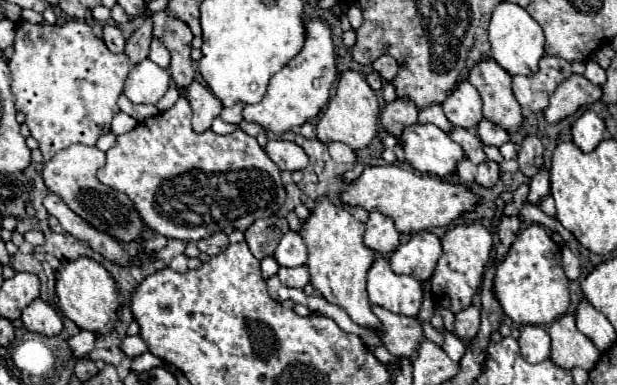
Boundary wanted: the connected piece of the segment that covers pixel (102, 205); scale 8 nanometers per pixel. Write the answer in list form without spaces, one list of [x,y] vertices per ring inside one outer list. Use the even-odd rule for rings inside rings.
[[[71,145],[69,149],[63,149],[53,159],[49,159],[43,165],[41,173],[43,173],[45,187],[51,193],[59,195],[71,211],[75,211],[79,217],[83,217],[85,221],[89,221],[97,229],[103,229],[103,231],[111,233],[119,241],[153,237],[153,233],[143,225],[143,221],[139,221],[139,215],[135,213],[135,207],[131,205],[127,195],[123,195],[123,193],[119,193],[119,191],[115,191],[115,189],[97,181],[95,173],[103,165],[105,165],[105,153],[99,151],[97,147]]]

